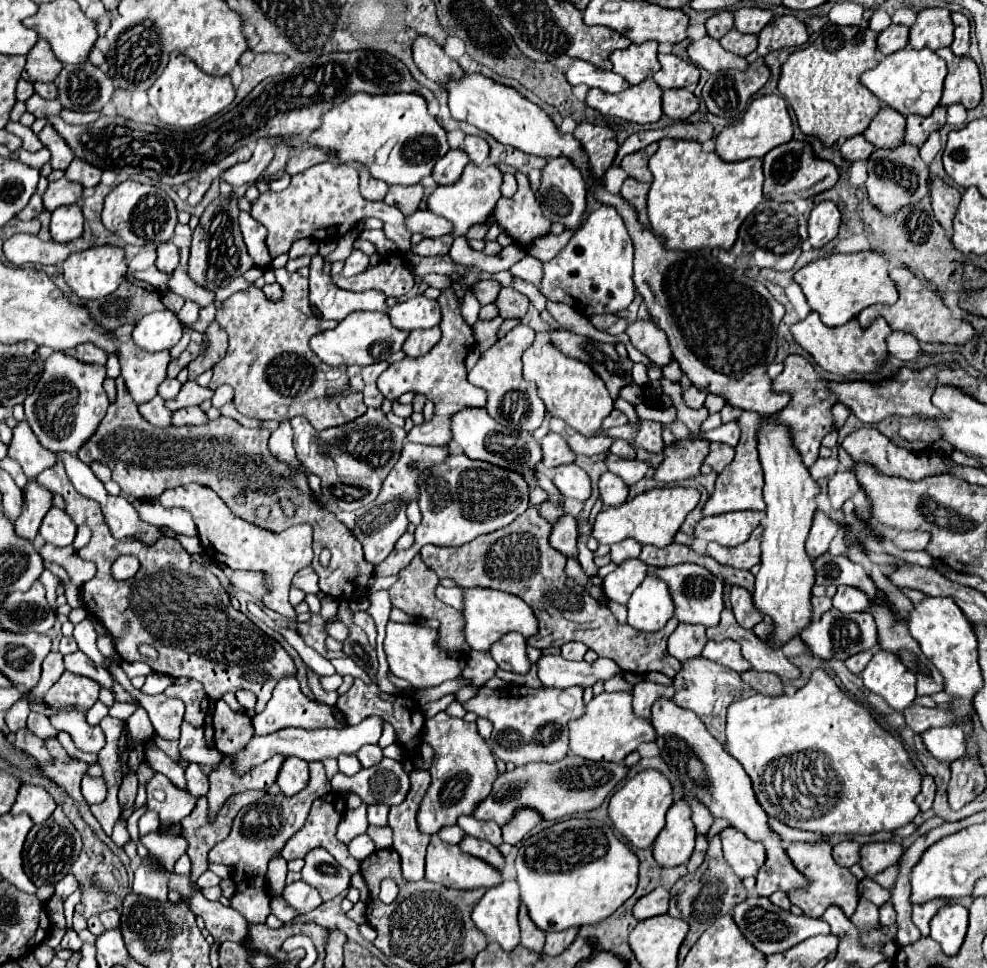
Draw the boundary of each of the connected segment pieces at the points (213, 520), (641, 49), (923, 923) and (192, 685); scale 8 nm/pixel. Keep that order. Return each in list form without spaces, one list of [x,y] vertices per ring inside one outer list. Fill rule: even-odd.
[[[191,483],[187,487],[169,489],[159,497],[159,501],[165,509],[179,507],[193,515],[193,521],[199,529],[201,545],[211,559],[221,561],[221,563],[229,565],[231,569],[265,571],[269,577],[269,583],[271,583],[271,593],[267,597],[263,597],[263,605],[289,617],[291,621],[295,621],[295,609],[291,607],[287,597],[289,597],[289,585],[291,585],[293,575],[299,569],[309,567],[313,561],[313,549],[311,549],[311,541],[313,541],[311,533],[313,531],[309,525],[292,526],[279,534],[265,531],[249,521],[235,517],[215,491],[211,491],[209,487],[197,485],[197,483]]]
[[[647,41],[641,45],[629,45],[627,49],[613,51],[609,57],[613,63],[613,71],[625,77],[631,85],[641,83],[643,79],[651,77],[655,71],[659,71],[657,61],[657,45],[655,41]]]
[[[931,899],[931,903],[911,905],[911,921],[917,925],[917,929],[921,931],[923,937],[929,935],[929,921],[935,917],[935,913],[943,905],[951,905],[951,903],[955,903],[955,901],[949,901],[949,899]]]
[[[189,681],[185,685],[171,685],[165,689],[167,697],[179,697],[185,703],[185,721],[191,725],[203,725],[203,719],[207,715],[209,697],[203,691],[203,685],[199,681]]]

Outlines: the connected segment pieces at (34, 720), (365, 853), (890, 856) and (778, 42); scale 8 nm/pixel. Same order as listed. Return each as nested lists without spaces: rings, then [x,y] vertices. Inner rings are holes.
[[[29,713],[29,719],[27,719],[27,727],[41,739],[47,739],[47,737],[55,737],[57,735],[57,729],[51,727],[49,719],[45,715],[39,715],[39,713]]]
[[[367,833],[355,837],[355,839],[349,843],[349,853],[351,853],[357,861],[367,859],[373,851],[375,851],[375,843],[371,841],[371,837],[369,837]]]
[[[897,841],[889,843],[865,843],[861,847],[859,865],[867,877],[875,877],[883,873],[887,867],[895,865],[903,855],[903,847]]]
[[[793,15],[775,17],[759,33],[759,47],[753,53],[749,53],[745,59],[749,63],[753,63],[759,57],[769,55],[771,51],[777,51],[777,49],[783,49],[783,47],[799,47],[807,39],[809,39],[809,33],[803,25],[803,21],[799,21]]]

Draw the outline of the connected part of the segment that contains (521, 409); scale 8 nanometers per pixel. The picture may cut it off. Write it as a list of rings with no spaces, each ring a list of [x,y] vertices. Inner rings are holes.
[[[517,325],[505,337],[501,337],[491,349],[487,349],[477,365],[469,371],[469,381],[487,391],[487,413],[495,417],[505,427],[515,427],[519,431],[533,433],[543,417],[545,417],[545,403],[537,397],[535,383],[529,383],[521,375],[521,357],[535,341],[535,331],[529,325]]]

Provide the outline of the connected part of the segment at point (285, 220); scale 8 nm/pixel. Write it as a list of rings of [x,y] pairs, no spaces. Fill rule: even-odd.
[[[319,163],[303,173],[291,177],[291,185],[281,193],[263,193],[251,209],[251,215],[269,231],[267,247],[271,257],[287,253],[291,243],[301,237],[337,239],[343,237],[365,217],[377,217],[385,225],[387,239],[391,239],[401,253],[411,249],[411,233],[403,225],[403,213],[383,201],[367,201],[359,193],[359,173],[345,163]]]

